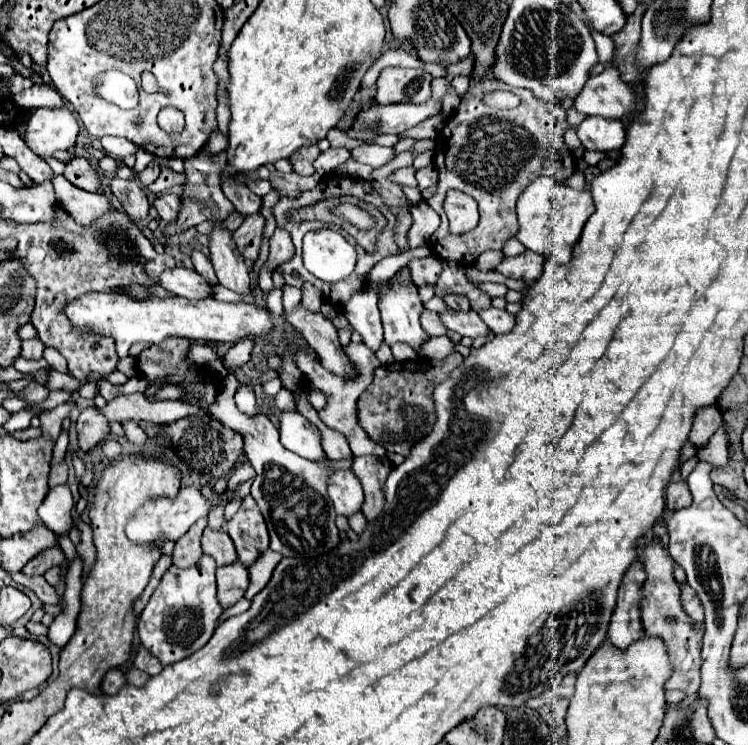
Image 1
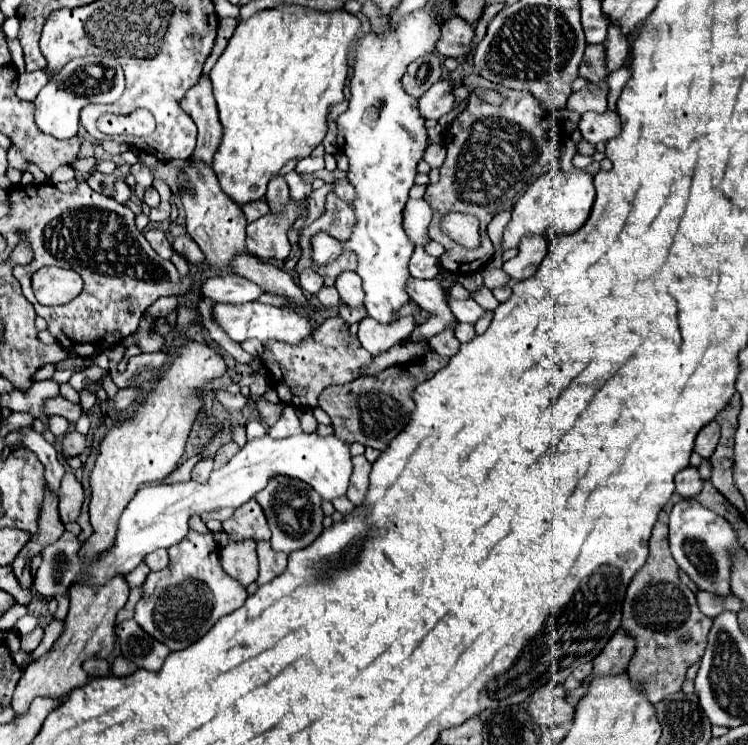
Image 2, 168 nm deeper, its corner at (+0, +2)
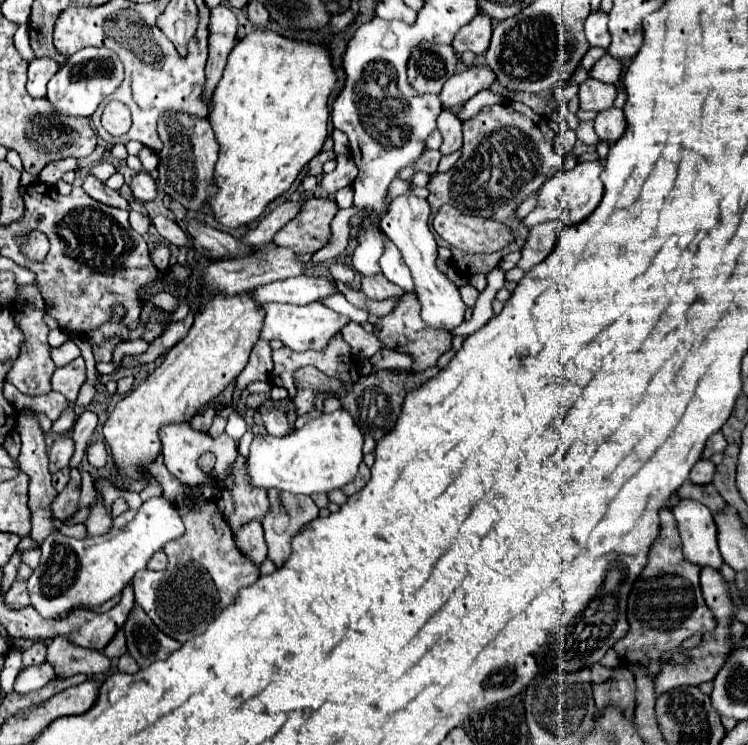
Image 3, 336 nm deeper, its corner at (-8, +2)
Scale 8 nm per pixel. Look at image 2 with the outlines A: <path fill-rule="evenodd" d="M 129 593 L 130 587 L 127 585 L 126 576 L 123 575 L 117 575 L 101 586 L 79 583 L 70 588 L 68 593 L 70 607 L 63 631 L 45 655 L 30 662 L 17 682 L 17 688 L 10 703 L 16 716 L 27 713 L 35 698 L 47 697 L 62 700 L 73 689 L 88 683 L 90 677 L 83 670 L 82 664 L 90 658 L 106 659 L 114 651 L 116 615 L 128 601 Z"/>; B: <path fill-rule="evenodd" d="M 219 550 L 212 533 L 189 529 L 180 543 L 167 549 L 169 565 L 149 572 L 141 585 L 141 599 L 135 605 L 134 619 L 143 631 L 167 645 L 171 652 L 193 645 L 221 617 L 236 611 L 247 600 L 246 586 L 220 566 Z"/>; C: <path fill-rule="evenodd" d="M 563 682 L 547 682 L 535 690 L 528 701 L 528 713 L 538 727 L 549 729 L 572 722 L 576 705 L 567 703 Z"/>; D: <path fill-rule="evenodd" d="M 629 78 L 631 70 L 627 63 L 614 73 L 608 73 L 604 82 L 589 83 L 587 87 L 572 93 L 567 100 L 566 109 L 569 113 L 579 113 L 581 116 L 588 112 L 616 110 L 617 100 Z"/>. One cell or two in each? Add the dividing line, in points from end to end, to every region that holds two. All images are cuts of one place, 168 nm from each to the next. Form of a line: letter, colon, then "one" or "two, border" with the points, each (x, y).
A: one
B: one
C: one
D: two, border (605, 82), (607, 86), (608, 109)

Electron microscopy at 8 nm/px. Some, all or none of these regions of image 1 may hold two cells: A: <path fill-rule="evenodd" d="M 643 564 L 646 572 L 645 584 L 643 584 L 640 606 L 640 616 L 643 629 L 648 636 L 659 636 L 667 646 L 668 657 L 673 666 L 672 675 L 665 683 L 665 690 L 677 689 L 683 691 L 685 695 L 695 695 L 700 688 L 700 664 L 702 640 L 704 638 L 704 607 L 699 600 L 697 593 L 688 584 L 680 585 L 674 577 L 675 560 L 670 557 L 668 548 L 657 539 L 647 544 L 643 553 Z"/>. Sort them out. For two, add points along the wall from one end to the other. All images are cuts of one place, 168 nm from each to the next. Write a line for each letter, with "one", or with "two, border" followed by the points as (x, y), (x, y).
A: two, border (681, 585), (679, 587), (679, 600), (682, 609), (692, 620), (703, 622)

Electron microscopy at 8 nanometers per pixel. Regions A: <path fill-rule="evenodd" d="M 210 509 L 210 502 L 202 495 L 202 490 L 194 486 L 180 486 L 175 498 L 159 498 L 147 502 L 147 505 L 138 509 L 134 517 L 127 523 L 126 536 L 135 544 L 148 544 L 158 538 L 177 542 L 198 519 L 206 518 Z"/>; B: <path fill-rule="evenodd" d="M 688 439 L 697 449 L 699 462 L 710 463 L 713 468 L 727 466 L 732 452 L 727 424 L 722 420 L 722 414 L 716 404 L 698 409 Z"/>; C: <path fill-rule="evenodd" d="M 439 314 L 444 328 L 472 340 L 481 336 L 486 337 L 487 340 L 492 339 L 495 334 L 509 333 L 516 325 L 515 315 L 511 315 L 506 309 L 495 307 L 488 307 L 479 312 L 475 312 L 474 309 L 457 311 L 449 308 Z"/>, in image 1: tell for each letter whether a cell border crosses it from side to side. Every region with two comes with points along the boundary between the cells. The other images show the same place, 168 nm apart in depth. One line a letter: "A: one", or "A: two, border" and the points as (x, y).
A: one
B: two, border (722, 420), (708, 441), (697, 450)
C: two, border (478, 312), (478, 315), (487, 327), (495, 333)

